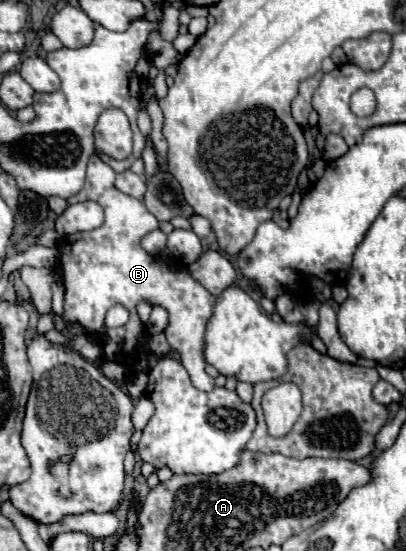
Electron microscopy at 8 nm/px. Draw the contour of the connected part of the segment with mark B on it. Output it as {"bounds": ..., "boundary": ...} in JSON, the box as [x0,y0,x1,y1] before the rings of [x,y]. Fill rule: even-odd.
{"bounds":[60,155,214,391],"boundary":[[[92,155],[88,161],[88,173],[86,173],[86,185],[80,193],[68,199],[68,203],[80,203],[80,201],[96,201],[102,205],[106,219],[100,225],[100,229],[86,231],[86,233],[74,233],[68,235],[60,247],[60,267],[64,271],[64,317],[70,321],[78,321],[86,333],[108,333],[108,337],[124,337],[124,347],[116,345],[104,347],[104,357],[110,361],[118,361],[126,367],[134,361],[134,351],[138,345],[138,339],[142,339],[144,327],[138,321],[136,305],[140,301],[146,301],[148,305],[162,305],[168,311],[170,325],[166,329],[168,343],[172,351],[180,355],[180,363],[188,371],[192,385],[202,391],[214,389],[214,379],[206,373],[206,361],[204,361],[204,331],[206,323],[212,317],[214,309],[214,295],[210,295],[190,273],[184,265],[176,267],[174,263],[168,263],[160,257],[152,257],[146,253],[140,245],[140,239],[158,229],[158,219],[144,209],[144,203],[118,191],[114,187],[114,169],[106,165],[98,155]],[[114,305],[124,305],[130,311],[130,319],[126,327],[118,329],[106,329],[104,317],[106,311]]]}

